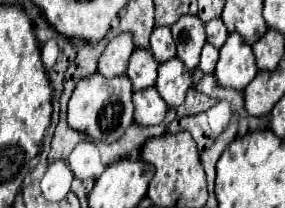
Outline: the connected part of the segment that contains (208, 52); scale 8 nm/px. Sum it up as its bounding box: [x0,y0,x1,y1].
[198,43,218,73]

